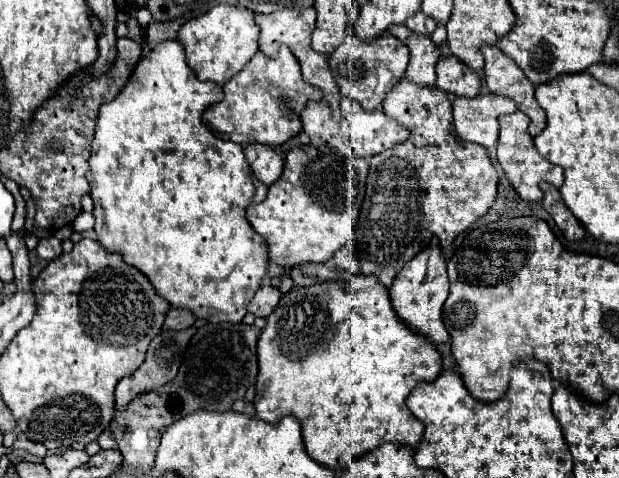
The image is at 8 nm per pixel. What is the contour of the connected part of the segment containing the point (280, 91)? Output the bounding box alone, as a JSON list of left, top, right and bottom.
[202,47,322,147]

